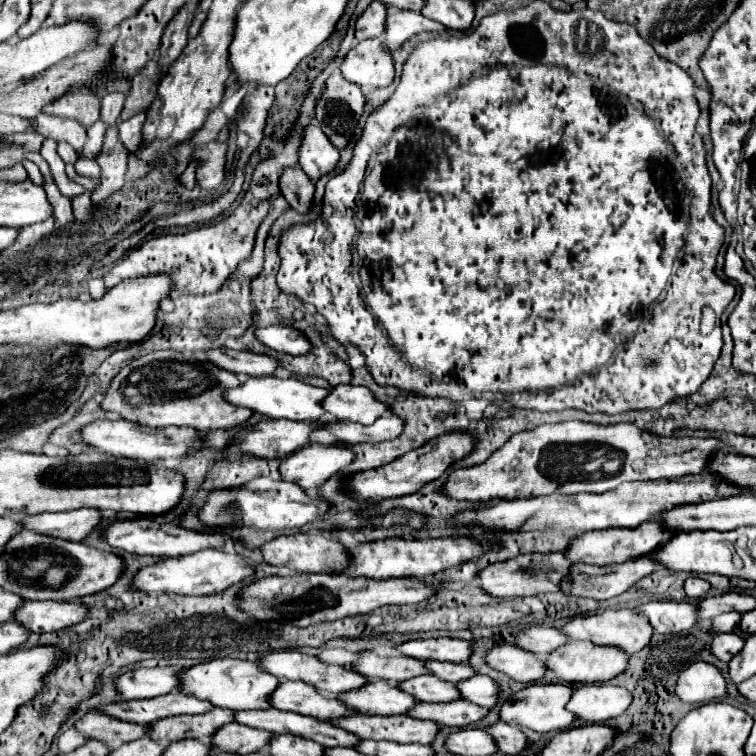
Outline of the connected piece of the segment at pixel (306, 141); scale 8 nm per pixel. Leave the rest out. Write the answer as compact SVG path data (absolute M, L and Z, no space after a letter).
M308 127L304 131L302 147L300 147L300 167L310 177L312 183L316 183L322 175L328 175L334 171L334 167L340 161L340 153L328 137L322 133L320 127Z

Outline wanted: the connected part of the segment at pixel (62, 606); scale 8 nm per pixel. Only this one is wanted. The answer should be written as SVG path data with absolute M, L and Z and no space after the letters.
M80 599L44 603L26 601L26 605L20 607L20 611L16 613L16 619L32 633L54 633L82 623L86 615L88 607Z

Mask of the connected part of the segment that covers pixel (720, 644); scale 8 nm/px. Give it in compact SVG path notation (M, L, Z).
M720 633L712 641L712 653L724 663L728 663L734 655L738 655L742 647L744 647L744 639L738 637L736 633Z

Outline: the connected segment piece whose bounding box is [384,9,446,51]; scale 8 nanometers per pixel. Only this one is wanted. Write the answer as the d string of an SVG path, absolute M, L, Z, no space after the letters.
M398 9L392 15L388 15L384 45L390 51L398 51L412 35L418 35L422 31L444 31L444 29L446 29L444 25L424 17L422 13Z

